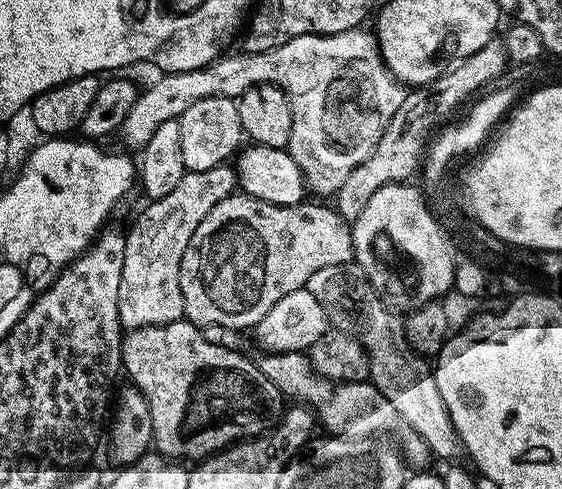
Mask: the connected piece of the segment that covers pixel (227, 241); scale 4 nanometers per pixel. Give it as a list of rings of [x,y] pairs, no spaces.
[[[242,193],[225,197],[225,201],[217,201],[217,205],[213,205],[213,209],[209,209],[205,221],[201,221],[201,225],[197,225],[197,233],[193,233],[189,245],[185,245],[185,257],[181,257],[179,280],[181,281],[183,313],[187,322],[194,323],[200,329],[208,329],[207,327],[247,327],[247,329],[254,329],[261,321],[261,317],[265,317],[265,313],[269,313],[269,309],[273,309],[273,305],[277,305],[277,301],[281,301],[281,297],[285,297],[285,293],[304,290],[309,277],[313,277],[313,273],[317,273],[317,269],[325,269],[329,265],[345,265],[352,262],[355,254],[353,253],[351,223],[339,216],[339,212],[335,210],[334,206],[327,204],[326,207],[323,204],[326,202],[323,201],[311,202],[315,203],[304,201],[297,205],[273,205],[269,201],[261,201],[251,195]]]

